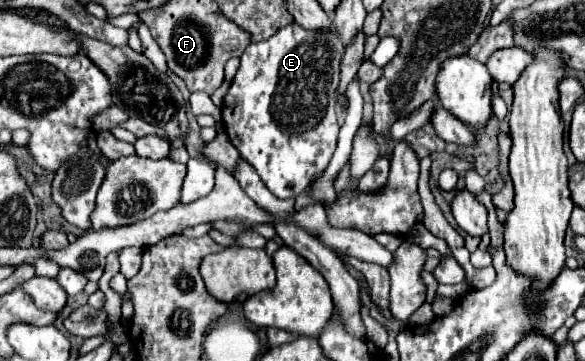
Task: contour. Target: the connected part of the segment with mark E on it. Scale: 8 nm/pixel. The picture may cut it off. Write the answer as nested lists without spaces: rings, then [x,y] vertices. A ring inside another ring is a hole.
[[[298,24],[284,26],[272,38],[250,44],[240,56],[240,68],[224,96],[222,122],[230,136],[230,142],[238,150],[240,158],[250,164],[266,188],[278,198],[294,198],[304,192],[314,176],[328,166],[338,138],[338,114],[336,114],[336,88],[340,84],[340,58],[342,42],[332,32],[310,32]]]

